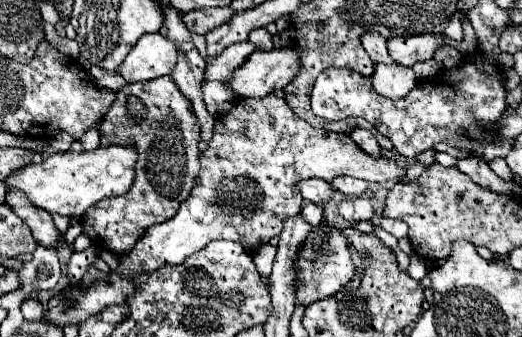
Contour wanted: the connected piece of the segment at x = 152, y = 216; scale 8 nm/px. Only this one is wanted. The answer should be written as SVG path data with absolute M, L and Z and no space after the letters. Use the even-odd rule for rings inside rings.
M165 75L155 81L145 83L129 83L119 93L109 113L101 123L101 145L123 143L133 145L139 153L137 175L129 189L129 193L121 197L103 199L93 205L83 217L83 233L99 247L109 249L111 253L123 255L129 253L135 243L145 235L145 231L155 225L169 221L179 203L185 201L195 187L197 171L199 171L199 125L197 117L193 117L191 101L177 89L173 77ZM135 95L145 105L145 115L141 117L141 125L127 111L127 97Z

